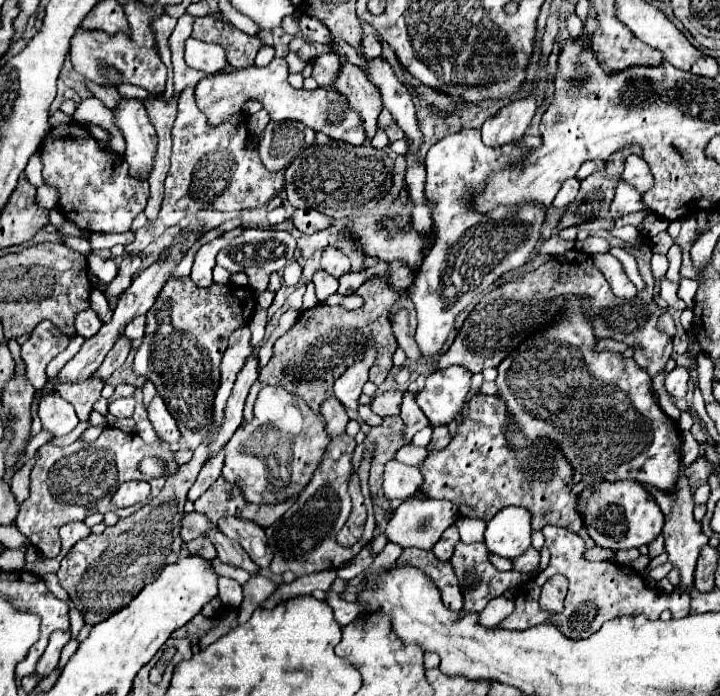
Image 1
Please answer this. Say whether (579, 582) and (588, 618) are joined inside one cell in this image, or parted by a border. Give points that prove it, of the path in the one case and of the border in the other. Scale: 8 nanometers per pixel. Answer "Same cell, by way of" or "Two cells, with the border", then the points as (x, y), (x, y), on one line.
Same cell, by way of (578, 606)

